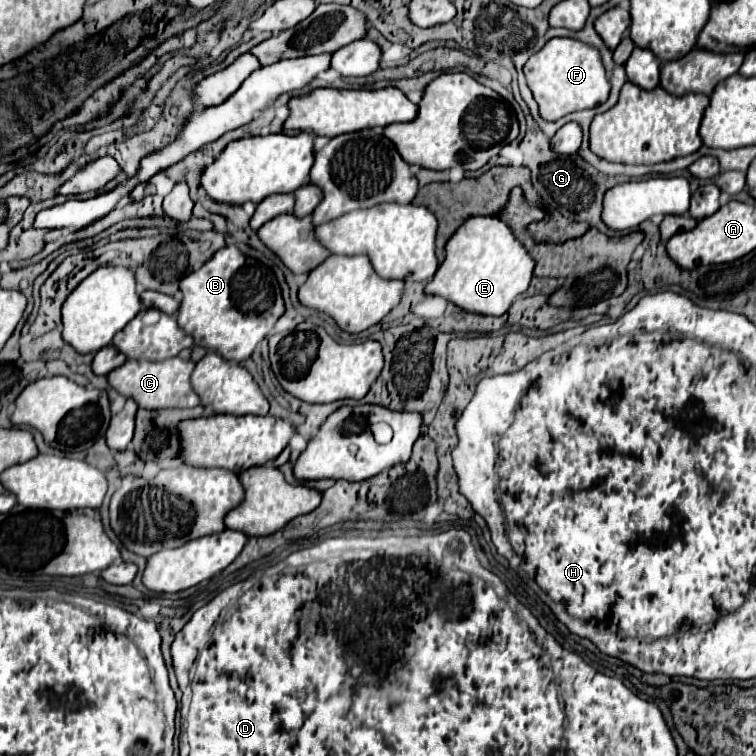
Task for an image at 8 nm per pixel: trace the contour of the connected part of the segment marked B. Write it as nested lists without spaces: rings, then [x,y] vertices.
[[[234,246],[218,250],[200,270],[182,278],[180,292],[184,296],[178,308],[178,326],[194,338],[196,346],[222,354],[232,364],[250,358],[256,344],[284,314],[280,286],[272,270],[246,258]]]

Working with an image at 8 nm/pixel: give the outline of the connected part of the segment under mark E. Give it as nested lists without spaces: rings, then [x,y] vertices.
[[[498,216],[468,218],[446,244],[446,258],[426,284],[426,294],[438,294],[466,312],[502,316],[532,278],[534,260]]]

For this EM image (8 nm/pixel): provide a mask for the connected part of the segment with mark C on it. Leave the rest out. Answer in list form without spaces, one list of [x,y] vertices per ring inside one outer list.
[[[170,358],[162,362],[148,362],[148,360],[126,360],[120,368],[112,370],[106,378],[108,384],[122,394],[124,398],[132,398],[138,402],[138,408],[146,410],[160,410],[160,408],[194,408],[200,404],[200,398],[194,394],[190,386],[190,374],[194,370],[192,360]]]

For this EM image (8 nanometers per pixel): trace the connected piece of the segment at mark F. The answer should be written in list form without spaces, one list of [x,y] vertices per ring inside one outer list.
[[[552,38],[546,42],[546,46],[524,64],[524,76],[534,100],[538,102],[540,116],[550,122],[576,110],[594,108],[606,102],[610,94],[610,82],[598,50],[572,38]]]

